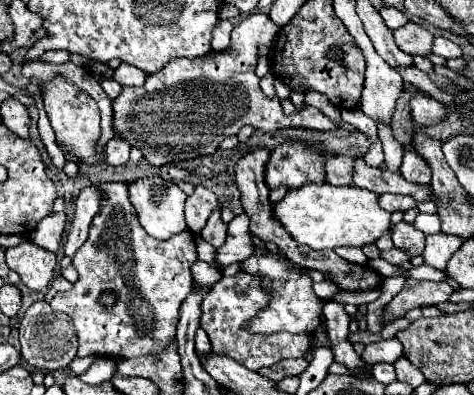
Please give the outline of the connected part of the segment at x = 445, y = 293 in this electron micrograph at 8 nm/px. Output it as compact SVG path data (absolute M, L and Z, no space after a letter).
M408 279L404 289L388 303L382 315L382 323L392 323L404 317L410 309L424 305L440 305L450 301L454 289L448 283L432 283L432 281L416 281Z

